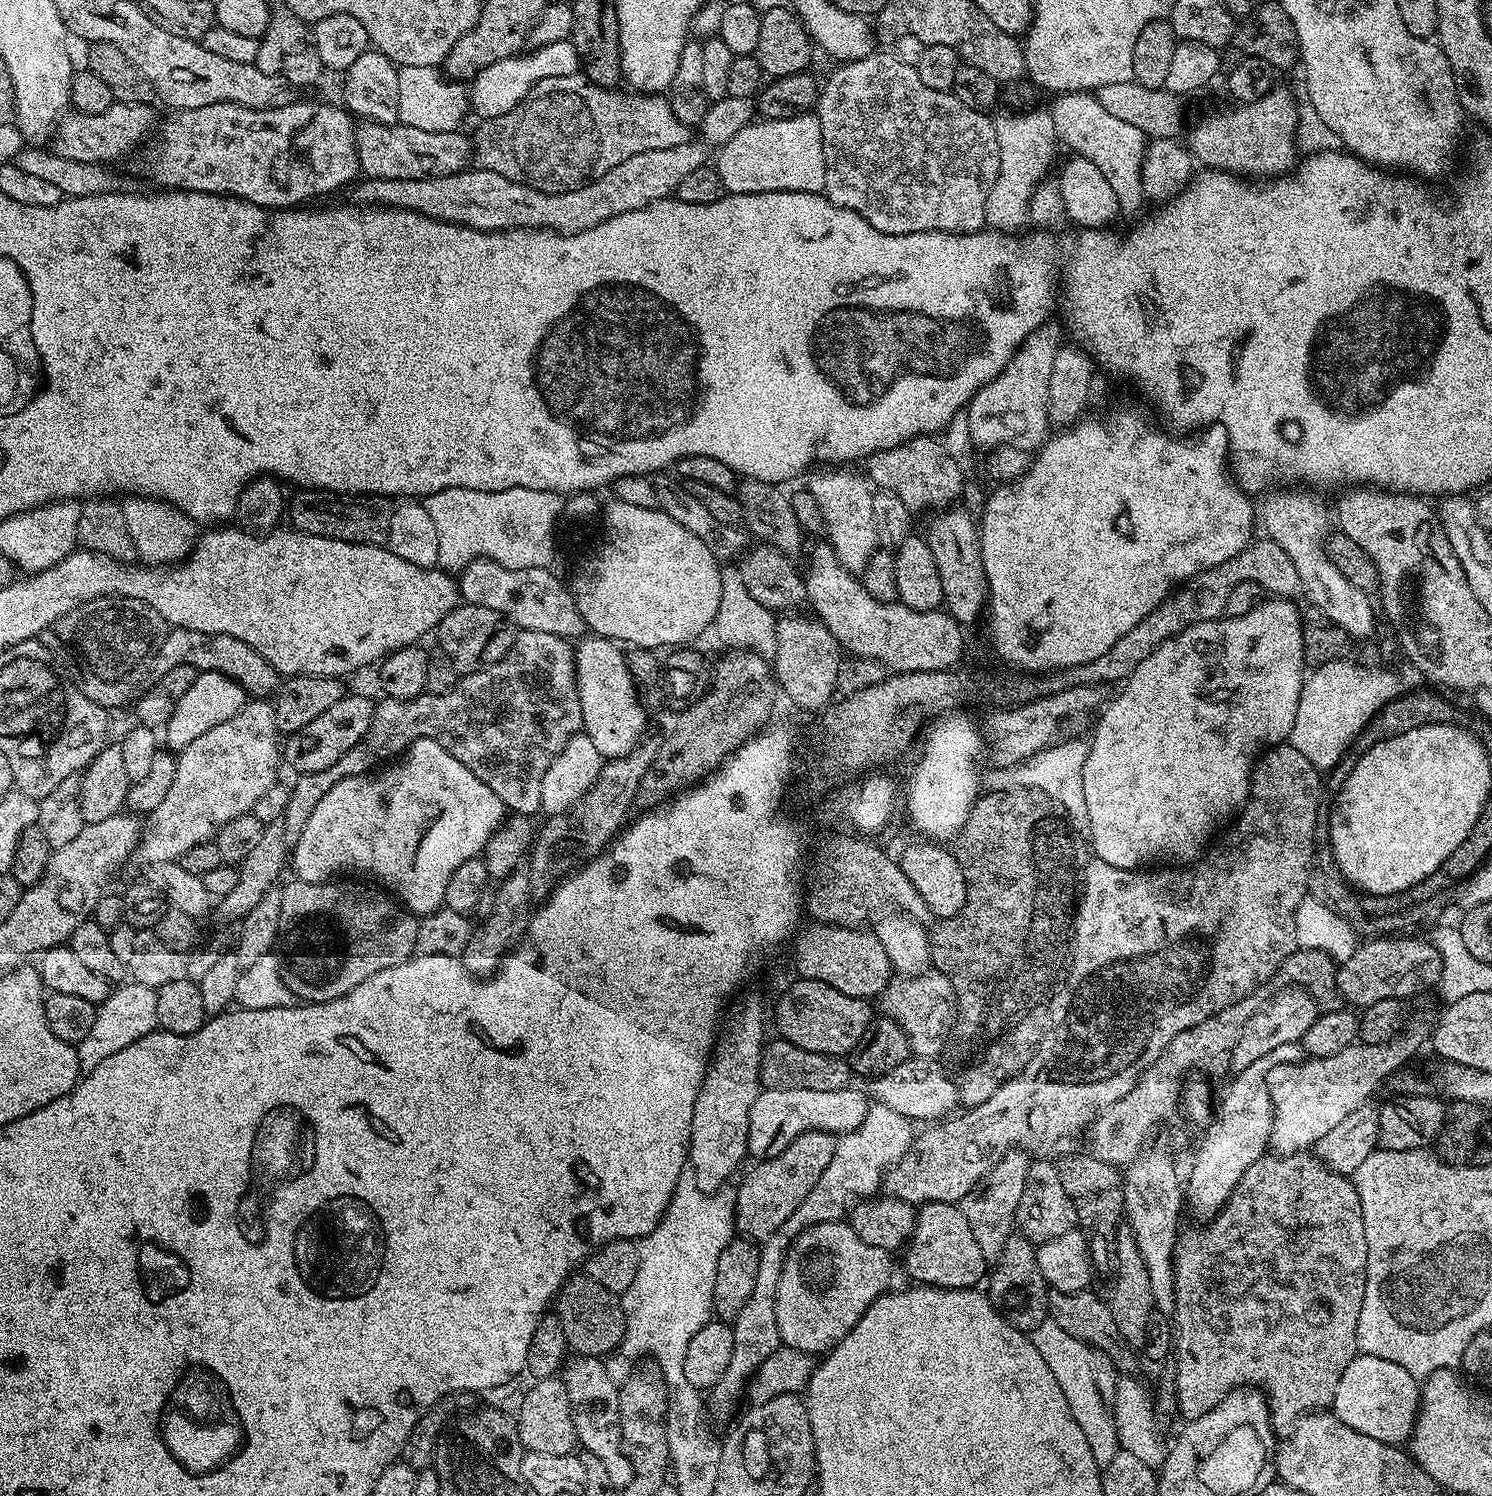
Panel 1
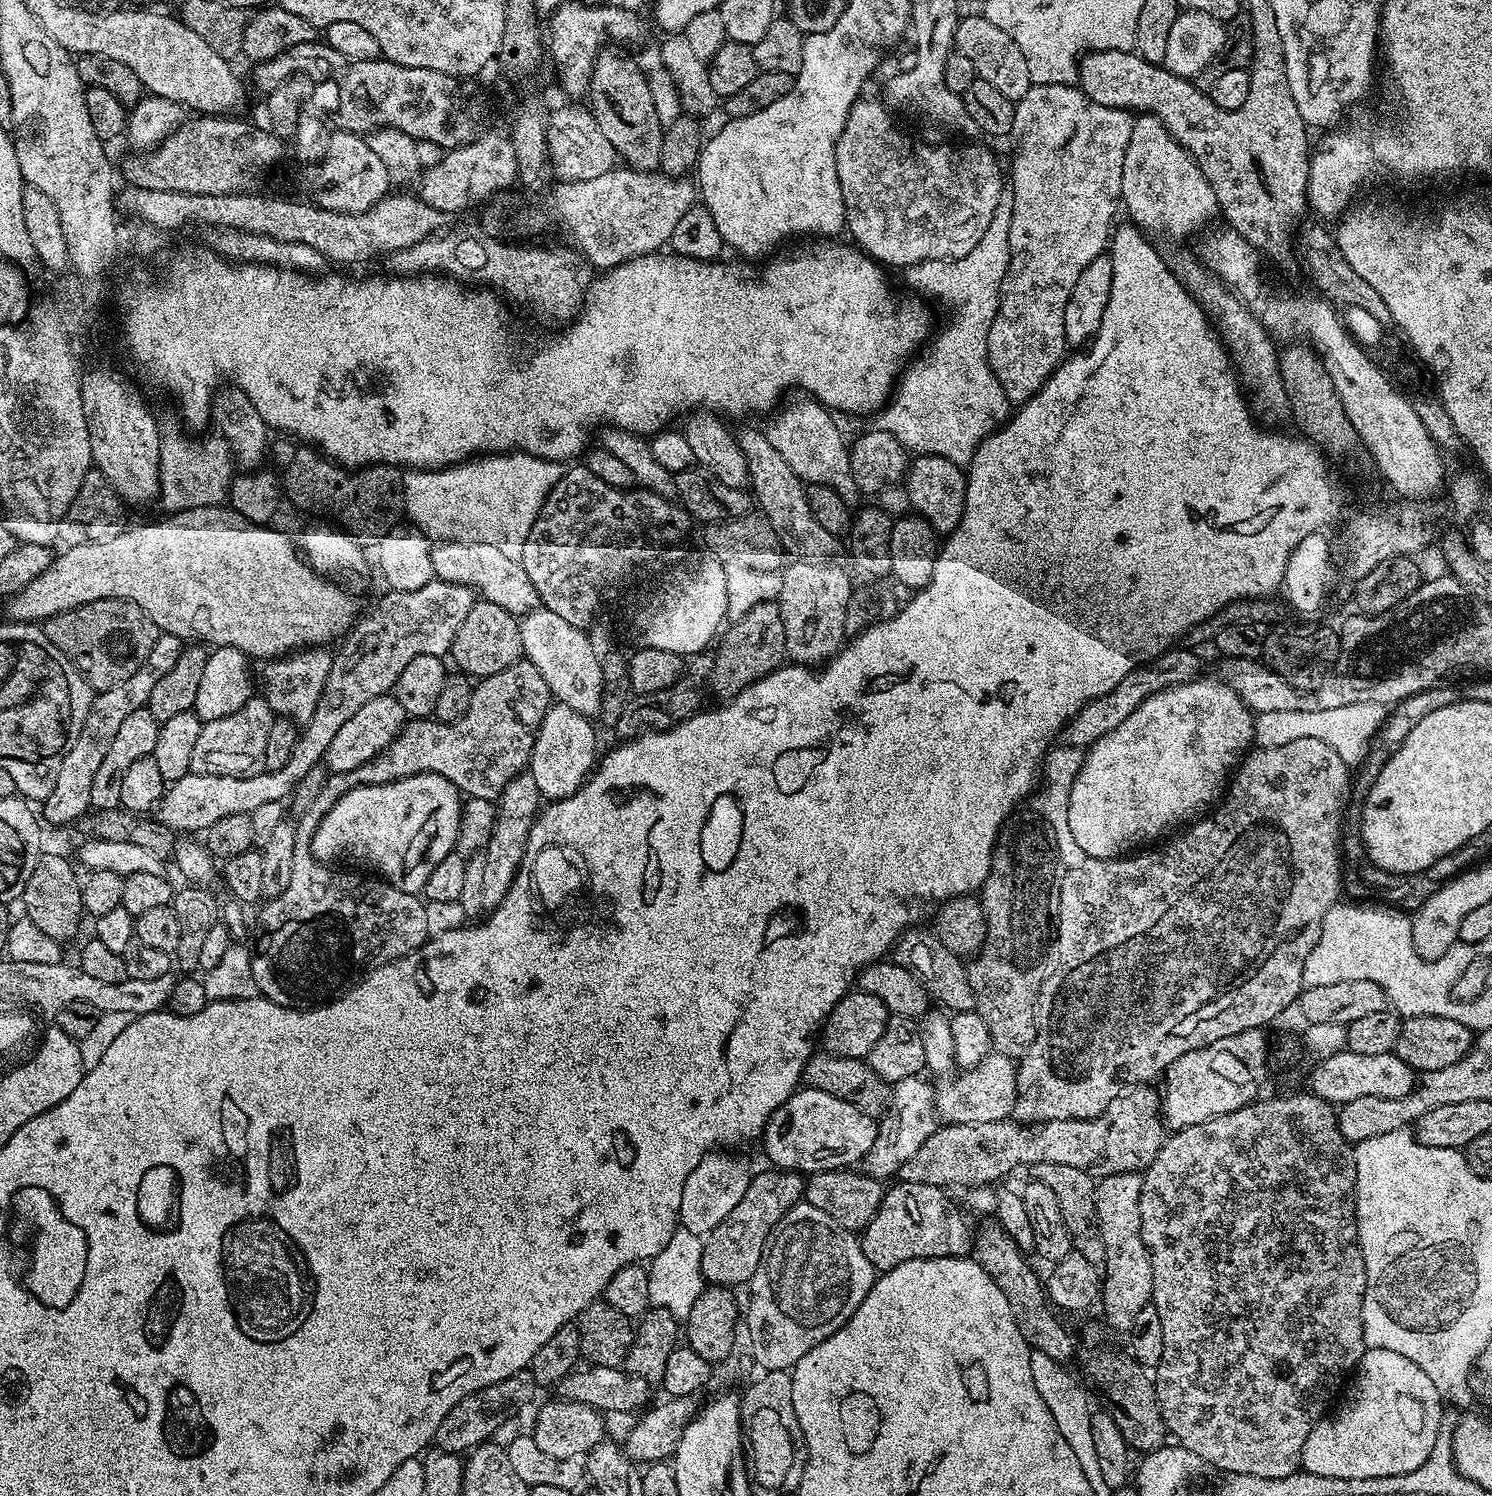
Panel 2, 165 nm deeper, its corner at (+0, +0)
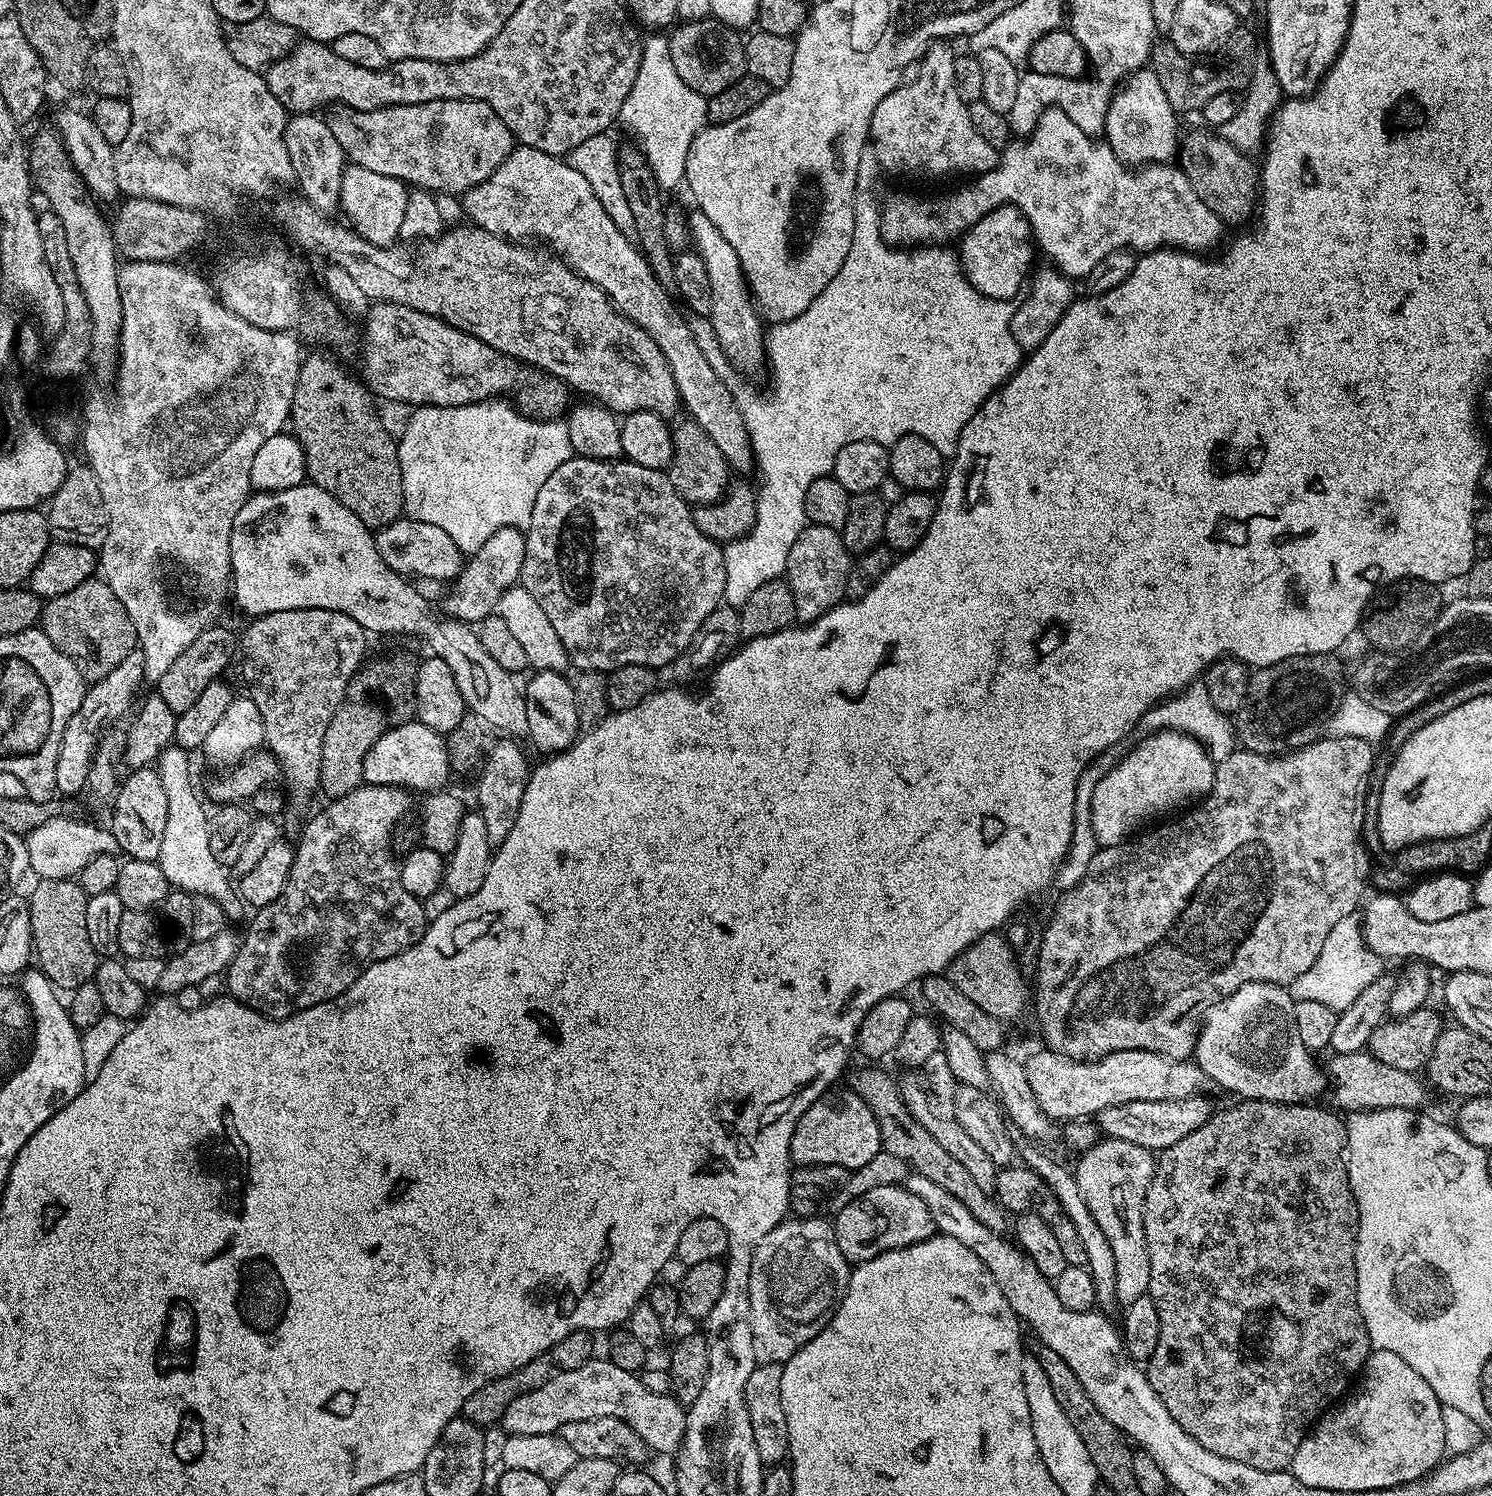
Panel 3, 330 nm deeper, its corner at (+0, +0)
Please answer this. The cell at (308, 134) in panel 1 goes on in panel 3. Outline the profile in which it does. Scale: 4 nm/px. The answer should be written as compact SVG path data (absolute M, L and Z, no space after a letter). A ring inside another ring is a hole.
M349 163L342 174L339 211L344 212L343 219L362 238L366 238L366 242L374 242L374 246L391 248L400 240L409 191L409 185L400 180L390 178L386 174L374 174L374 170L366 170L362 166Z

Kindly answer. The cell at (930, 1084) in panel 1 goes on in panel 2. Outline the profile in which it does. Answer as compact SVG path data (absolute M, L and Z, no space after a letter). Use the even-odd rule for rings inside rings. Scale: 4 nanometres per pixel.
M993 1051L978 1066L963 1069L951 1078L944 1078L934 1088L936 1114L944 1124L965 1124L966 1122L998 1122L1013 1115L1016 1106L1017 1061L1001 1052Z

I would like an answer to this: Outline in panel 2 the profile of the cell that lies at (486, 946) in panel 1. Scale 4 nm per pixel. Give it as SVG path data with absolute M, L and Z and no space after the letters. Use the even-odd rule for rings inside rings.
M531 771L520 772L502 790L502 794L495 801L496 821L494 830L490 834L490 842L484 847L485 866L483 877L488 887L483 891L483 907L485 913L493 912L506 898L507 885L514 882L520 869L522 858L526 854L526 842L530 838L530 830L534 826L537 816L542 811L542 797L538 790L538 782L534 782ZM494 884L501 884L501 888L494 888Z

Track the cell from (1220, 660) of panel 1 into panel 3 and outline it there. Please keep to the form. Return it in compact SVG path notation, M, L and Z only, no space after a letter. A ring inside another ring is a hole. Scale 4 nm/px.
M1161 730L1145 735L1143 739L1137 748L1129 750L1128 756L1121 755L1104 775L1102 782L1094 786L1092 829L1097 845L1112 848L1116 844L1123 844L1157 818L1167 817L1199 801L1212 789L1216 764L1197 737L1183 732Z

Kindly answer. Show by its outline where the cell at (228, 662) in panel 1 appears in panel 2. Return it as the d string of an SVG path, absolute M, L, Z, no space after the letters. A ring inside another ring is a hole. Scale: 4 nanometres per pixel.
M163 633L154 642L154 650L150 650L150 658L126 678L126 682L118 682L118 686L110 686L105 692L96 692L92 697L92 705L86 714L86 722L82 722L82 734L70 746L70 754L62 758L62 767L58 769L58 778L54 782L54 790L42 802L43 819L52 824L75 825L76 821L89 815L92 803L90 789L94 782L94 774L98 766L102 766L102 757L110 750L110 745L122 726L122 721L134 710L145 707L150 698L150 690L154 690L154 682L159 682L178 662L184 653L185 641L179 636Z

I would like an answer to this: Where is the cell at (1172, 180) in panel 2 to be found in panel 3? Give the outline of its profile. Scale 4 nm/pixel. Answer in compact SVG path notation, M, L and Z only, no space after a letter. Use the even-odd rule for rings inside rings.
M1150 66L1137 68L1113 91L1110 110L1104 123L1106 143L1112 147L1114 154L1129 166L1147 166L1149 164L1167 164L1175 161L1181 145L1181 133L1176 133L1178 113L1170 106L1170 98L1166 98L1166 90L1162 90L1162 82L1158 82L1158 74Z

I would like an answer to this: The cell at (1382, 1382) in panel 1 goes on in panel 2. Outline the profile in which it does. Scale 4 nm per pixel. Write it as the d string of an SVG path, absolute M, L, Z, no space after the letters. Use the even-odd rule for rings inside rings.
M1367 1349L1343 1396L1344 1401L1340 1405L1337 1403L1316 1423L1314 1430L1310 1430L1310 1438L1306 1438L1306 1446L1302 1446L1300 1459L1305 1471L1327 1478L1383 1478L1414 1471L1430 1457L1446 1408L1434 1382L1426 1378L1426 1370L1414 1366L1410 1358L1394 1354L1394 1350Z

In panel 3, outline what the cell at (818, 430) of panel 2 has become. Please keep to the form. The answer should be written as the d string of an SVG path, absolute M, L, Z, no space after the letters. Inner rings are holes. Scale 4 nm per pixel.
M693 211L688 216L688 230L691 247L704 263L706 278L710 278L710 310L707 317L712 321L720 349L728 355L728 363L737 369L745 368L748 372L756 372L760 367L763 369L766 364L766 324L752 298L752 289L744 277L742 262L738 262L738 254L734 254L734 246L722 238L722 230L718 230L718 226L714 226L714 222L710 222L702 211Z

